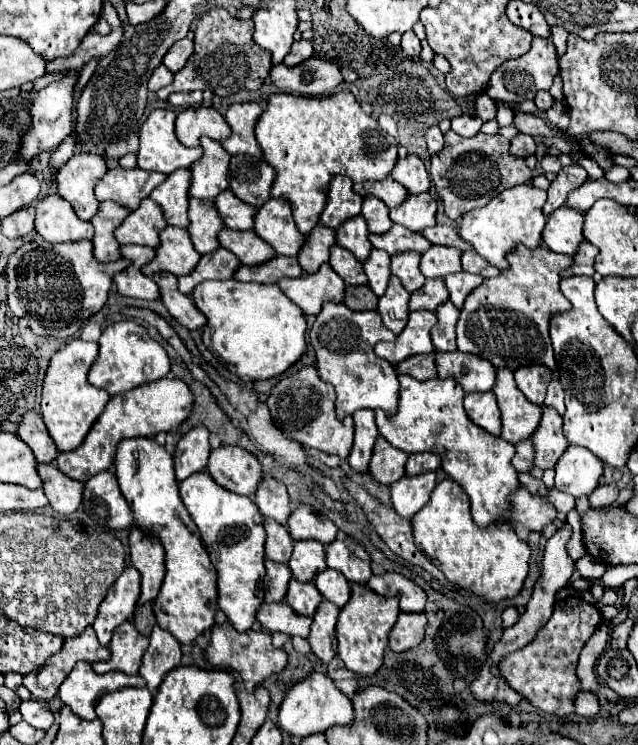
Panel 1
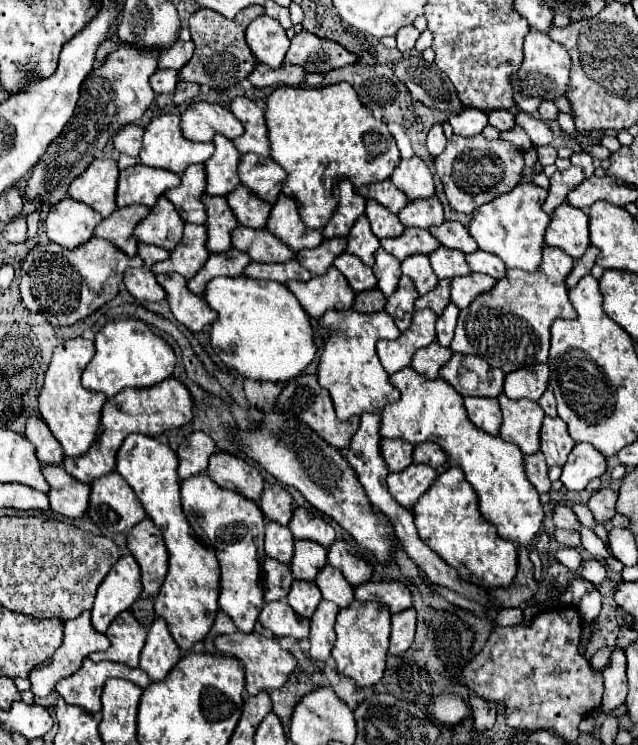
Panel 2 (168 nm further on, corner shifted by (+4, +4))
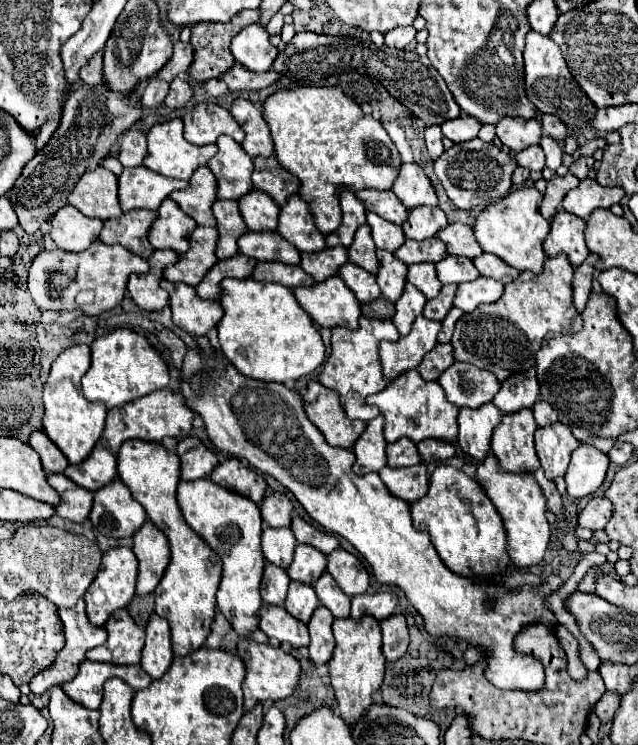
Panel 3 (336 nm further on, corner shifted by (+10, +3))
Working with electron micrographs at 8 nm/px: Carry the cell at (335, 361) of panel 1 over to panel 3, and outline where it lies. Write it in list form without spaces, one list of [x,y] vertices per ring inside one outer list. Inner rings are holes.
[[[363,315],[359,317],[357,329],[335,327],[335,329],[331,329],[331,333],[333,333],[331,335],[331,355],[327,357],[323,371],[319,373],[319,383],[339,395],[341,407],[349,419],[371,421],[373,417],[379,415],[379,409],[373,405],[367,405],[365,397],[385,389],[385,385],[387,385],[383,379],[383,373],[381,373],[377,345],[383,339],[397,341],[399,333],[397,333],[395,325],[391,323],[391,319],[369,319]]]

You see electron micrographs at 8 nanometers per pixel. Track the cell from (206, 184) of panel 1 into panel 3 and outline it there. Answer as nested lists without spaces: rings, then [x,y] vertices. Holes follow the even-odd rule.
[[[225,135],[217,139],[217,147],[217,155],[207,163],[217,179],[217,197],[239,199],[253,189],[253,159],[243,151],[241,145]]]

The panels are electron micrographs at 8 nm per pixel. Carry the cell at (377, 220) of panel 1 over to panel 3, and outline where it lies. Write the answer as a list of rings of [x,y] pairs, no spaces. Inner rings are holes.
[[[367,211],[367,223],[371,227],[371,235],[373,235],[373,241],[375,241],[377,249],[395,251],[397,247],[403,245],[405,235],[403,235],[399,225],[389,223],[389,221],[381,219],[377,213],[371,213],[371,211]]]

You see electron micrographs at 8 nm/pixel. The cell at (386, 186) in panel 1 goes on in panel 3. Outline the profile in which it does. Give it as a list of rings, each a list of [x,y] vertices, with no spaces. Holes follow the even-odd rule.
[[[361,189],[355,193],[363,203],[367,211],[377,213],[379,217],[401,225],[407,219],[407,207],[393,195],[393,191],[379,191],[379,189]]]

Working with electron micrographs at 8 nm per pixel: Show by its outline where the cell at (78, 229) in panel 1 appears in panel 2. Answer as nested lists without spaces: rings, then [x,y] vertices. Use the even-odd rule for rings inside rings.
[[[67,196],[63,202],[49,208],[45,228],[51,242],[73,250],[93,236],[93,230],[101,220],[103,216],[91,210],[87,204]]]

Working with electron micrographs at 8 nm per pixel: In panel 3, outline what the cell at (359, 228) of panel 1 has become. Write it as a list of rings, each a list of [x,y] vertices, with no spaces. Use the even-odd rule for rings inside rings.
[[[361,225],[353,243],[349,245],[349,261],[363,267],[371,275],[377,275],[377,257],[375,257],[375,243],[371,239],[369,225]]]

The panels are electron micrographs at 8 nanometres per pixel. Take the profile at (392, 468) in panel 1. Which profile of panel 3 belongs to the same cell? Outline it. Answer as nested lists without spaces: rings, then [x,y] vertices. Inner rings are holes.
[[[403,437],[391,445],[387,445],[387,465],[393,469],[399,467],[409,467],[409,465],[417,465],[421,463],[421,457],[417,453],[417,447],[411,439]]]

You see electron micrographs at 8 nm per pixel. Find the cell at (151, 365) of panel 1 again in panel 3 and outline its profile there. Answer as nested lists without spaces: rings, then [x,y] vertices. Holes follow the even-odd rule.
[[[119,327],[109,335],[97,337],[91,343],[91,367],[83,375],[83,395],[89,401],[103,401],[107,409],[135,401],[161,387],[169,385],[169,369],[161,353],[149,343],[145,335]]]

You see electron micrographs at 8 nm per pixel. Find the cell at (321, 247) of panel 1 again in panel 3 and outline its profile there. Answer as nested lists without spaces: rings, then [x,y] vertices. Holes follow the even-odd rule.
[[[325,247],[323,251],[317,253],[301,253],[299,267],[319,283],[329,275],[335,275],[343,263],[347,263],[345,247]]]

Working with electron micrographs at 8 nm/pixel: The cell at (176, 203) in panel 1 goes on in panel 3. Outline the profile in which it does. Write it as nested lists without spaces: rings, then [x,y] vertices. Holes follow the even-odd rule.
[[[199,167],[195,175],[189,179],[189,187],[183,191],[173,191],[169,195],[181,211],[185,211],[191,219],[195,219],[197,225],[215,225],[215,217],[211,213],[211,205],[217,199],[215,197],[215,177],[209,171],[209,167]]]

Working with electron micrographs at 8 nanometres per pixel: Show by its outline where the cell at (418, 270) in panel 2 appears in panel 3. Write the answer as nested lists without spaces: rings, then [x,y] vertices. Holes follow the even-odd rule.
[[[415,263],[415,265],[411,265],[409,273],[407,273],[407,281],[413,283],[419,291],[423,291],[423,295],[427,299],[437,297],[437,293],[441,291],[441,283],[437,279],[433,263]]]

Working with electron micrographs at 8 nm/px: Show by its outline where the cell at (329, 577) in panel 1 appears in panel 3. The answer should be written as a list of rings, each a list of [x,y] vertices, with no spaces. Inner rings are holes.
[[[327,571],[317,579],[317,583],[315,583],[315,593],[317,593],[321,605],[325,605],[325,607],[333,613],[333,617],[349,617],[351,599],[349,599],[349,595],[345,595],[345,593],[337,587],[335,579],[333,579]]]

